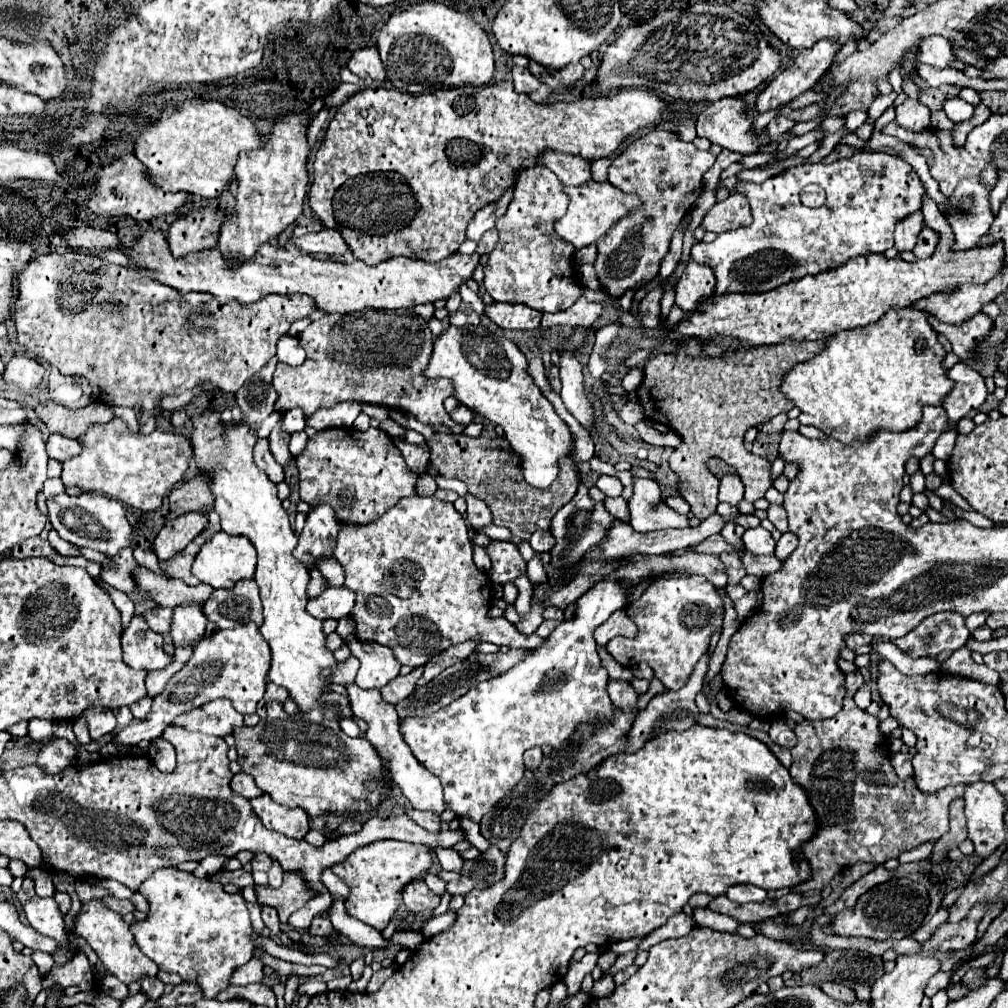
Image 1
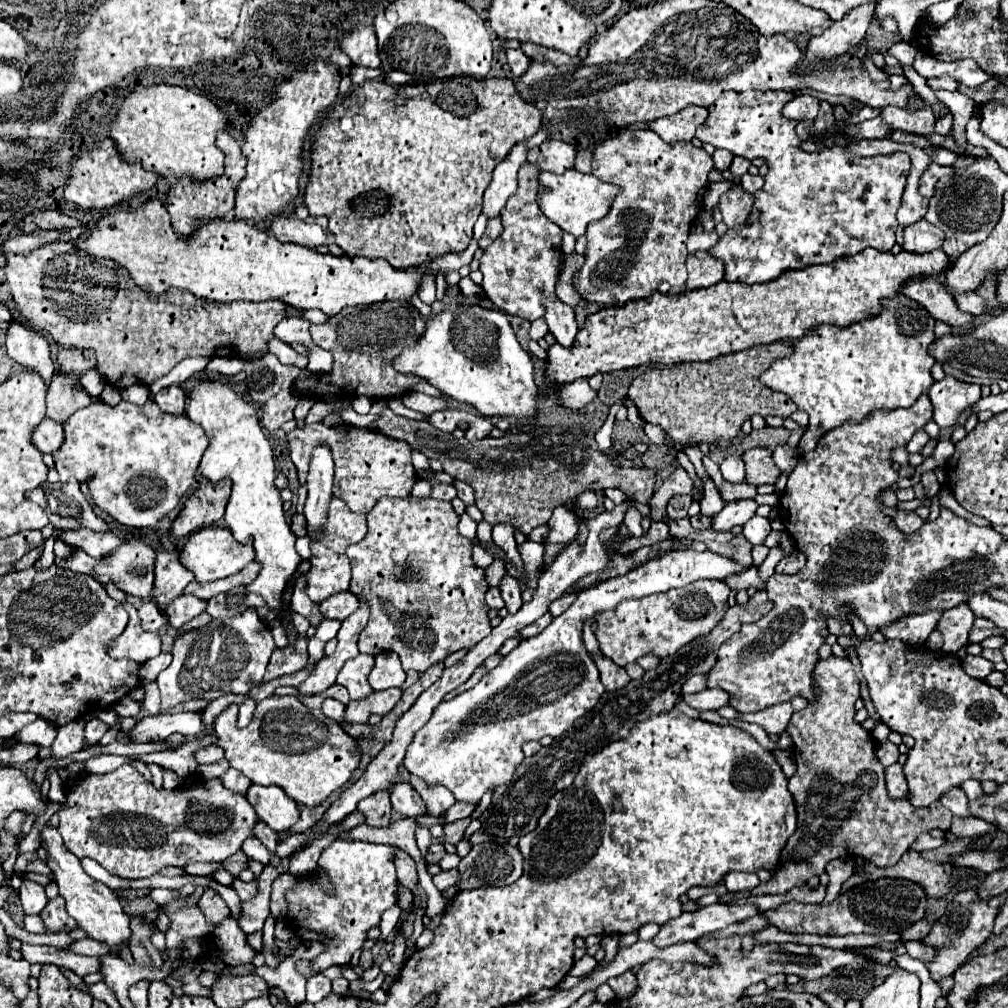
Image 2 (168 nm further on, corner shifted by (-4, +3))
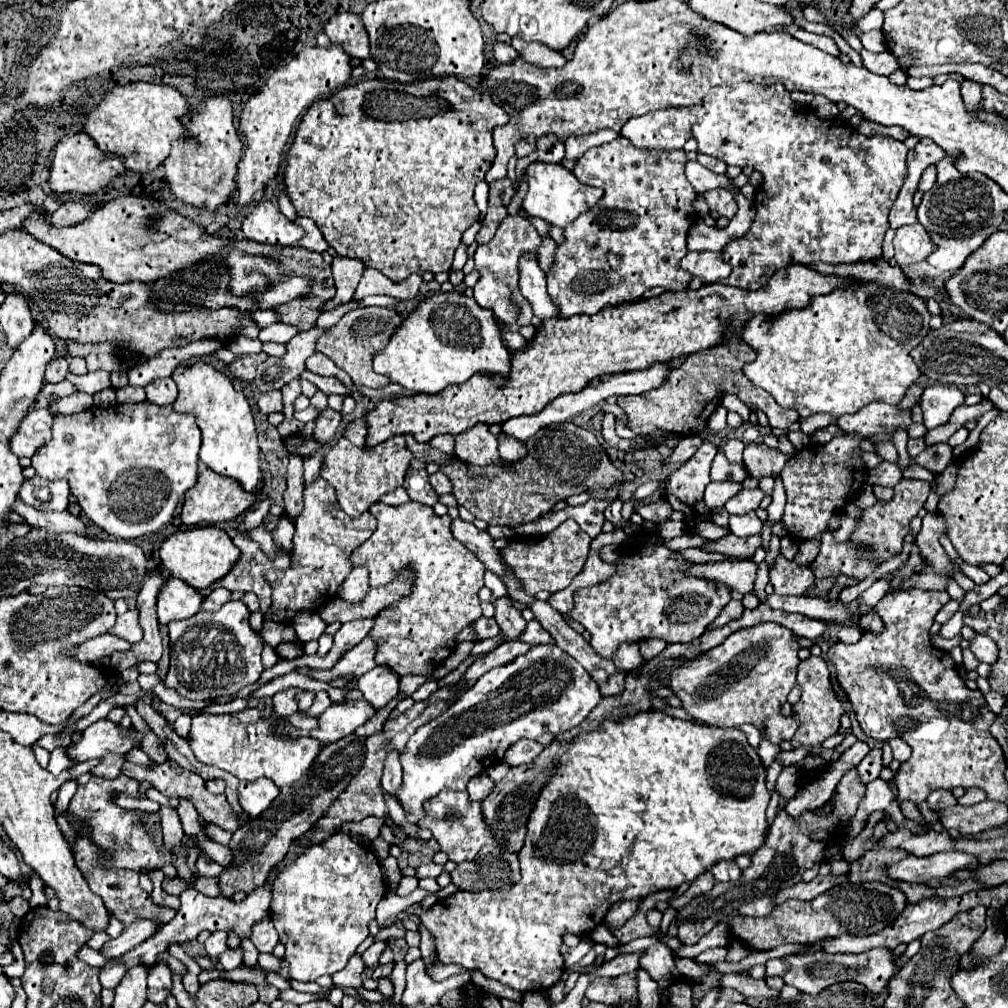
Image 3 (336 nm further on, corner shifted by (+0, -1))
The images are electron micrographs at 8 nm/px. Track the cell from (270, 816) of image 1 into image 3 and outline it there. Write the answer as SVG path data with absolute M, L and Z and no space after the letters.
M260 778L254 784L240 782L238 786L238 800L252 818L258 818L262 812L266 812L278 794L278 786L274 786L274 782L268 778Z

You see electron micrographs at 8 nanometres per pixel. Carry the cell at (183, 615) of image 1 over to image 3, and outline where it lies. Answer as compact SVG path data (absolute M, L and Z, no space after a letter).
M168 578L158 596L158 620L170 624L174 620L186 620L200 610L202 594L178 578Z

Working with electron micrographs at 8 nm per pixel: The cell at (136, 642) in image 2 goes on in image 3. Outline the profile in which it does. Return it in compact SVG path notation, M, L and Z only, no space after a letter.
M102 634L98 638L92 638L92 640L86 640L84 644L80 644L76 650L76 656L80 660L100 662L102 658L110 658L114 652L126 652L130 648L132 648L132 644L126 642L124 638L118 638L114 634Z

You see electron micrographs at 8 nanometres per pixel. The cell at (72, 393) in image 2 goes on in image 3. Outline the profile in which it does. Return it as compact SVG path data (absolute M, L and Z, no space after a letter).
M54 358L48 366L46 366L46 382L62 382L66 380L68 374L68 360L66 358Z

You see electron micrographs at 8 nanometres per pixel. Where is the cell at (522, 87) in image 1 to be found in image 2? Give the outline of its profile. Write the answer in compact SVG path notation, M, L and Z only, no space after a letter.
M506 50L506 56L508 56L508 66L512 70L512 76L518 78L522 76L522 72L526 72L526 68L530 66L530 60L526 58L526 54L522 54L522 50Z

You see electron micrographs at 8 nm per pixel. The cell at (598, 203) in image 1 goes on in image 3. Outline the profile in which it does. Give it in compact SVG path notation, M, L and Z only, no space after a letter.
M534 162L528 166L526 176L528 176L528 194L522 202L522 208L526 210L526 214L542 218L548 224L554 224L560 228L568 226L580 214L584 214L586 210L596 206L604 194L602 188L594 188L594 186L586 186L586 184L578 182L578 178L570 170L566 170L562 164Z

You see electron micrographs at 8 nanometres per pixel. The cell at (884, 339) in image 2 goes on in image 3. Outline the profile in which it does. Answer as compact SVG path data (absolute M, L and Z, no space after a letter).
M858 282L858 284L852 284L852 286L848 286L848 288L834 290L834 292L826 294L826 296L812 298L812 302L810 302L808 308L804 308L804 310L788 310L788 312L784 312L784 314L772 318L772 322L770 322L766 316L756 316L756 318L752 318L752 320L746 324L746 328L744 328L744 332L742 332L742 338L746 340L746 344L754 346L754 350L758 352L758 356L756 356L754 362L750 362L750 364L744 366L744 374L748 376L750 382L754 382L754 386L764 388L782 408L794 408L794 410L800 414L800 418L806 418L806 416L812 416L812 414L818 414L818 412L826 412L826 414L830 414L830 416L834 416L834 418L840 418L842 414L854 414L854 412L858 412L860 408L864 408L864 406L870 404L870 402L898 404L898 402L904 398L908 386L914 384L914 382L920 378L920 374L922 374L922 372L918 370L916 362L910 358L910 350L912 350L914 346L918 346L918 344L926 338L926 334L930 332L930 326L928 326L930 318L932 318L932 316L930 316L930 312L926 310L926 302L924 302L920 296L910 294L910 292L900 292L900 290L896 290L896 288L882 286L882 284L878 284L878 282Z

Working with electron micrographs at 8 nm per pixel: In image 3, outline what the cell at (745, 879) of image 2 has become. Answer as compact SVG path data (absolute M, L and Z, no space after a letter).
M718 862L710 870L718 882L736 882L742 874L742 870L736 866L736 862Z

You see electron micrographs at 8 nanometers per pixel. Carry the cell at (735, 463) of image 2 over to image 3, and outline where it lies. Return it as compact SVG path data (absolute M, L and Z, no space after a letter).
M728 440L724 444L724 456L730 460L730 462L736 462L740 464L742 462L742 450L744 450L744 442L742 440Z

